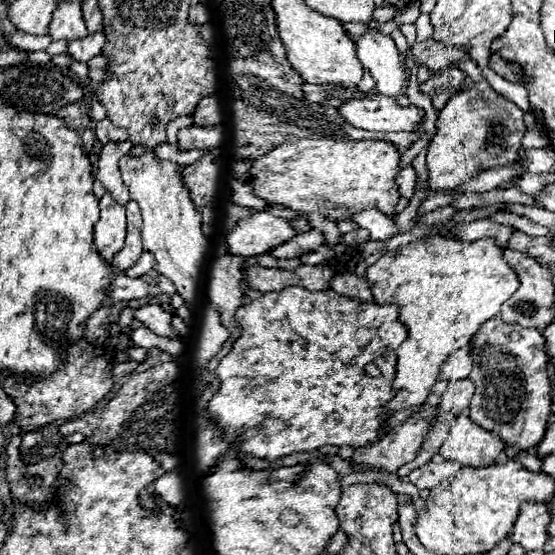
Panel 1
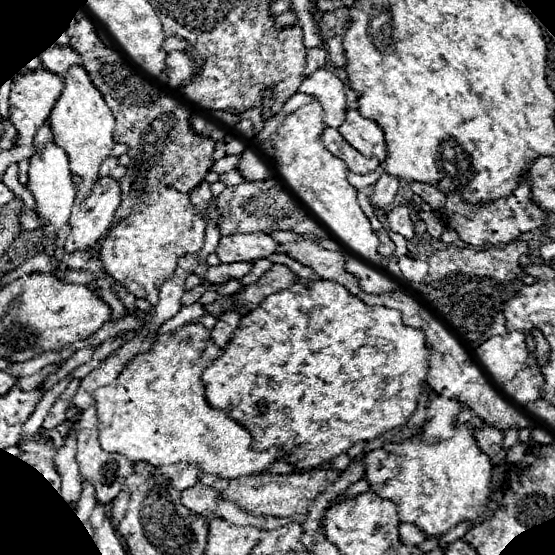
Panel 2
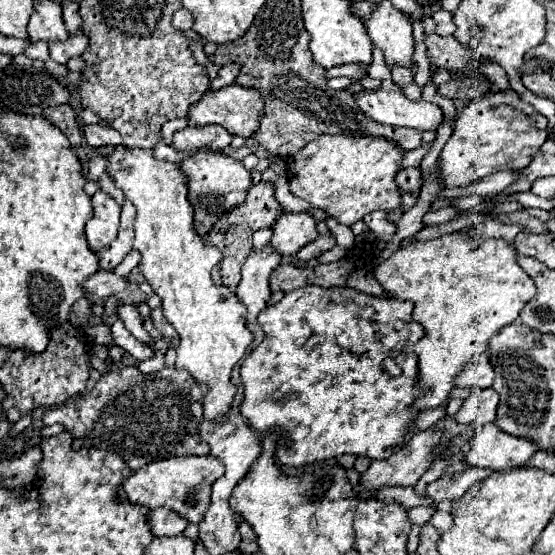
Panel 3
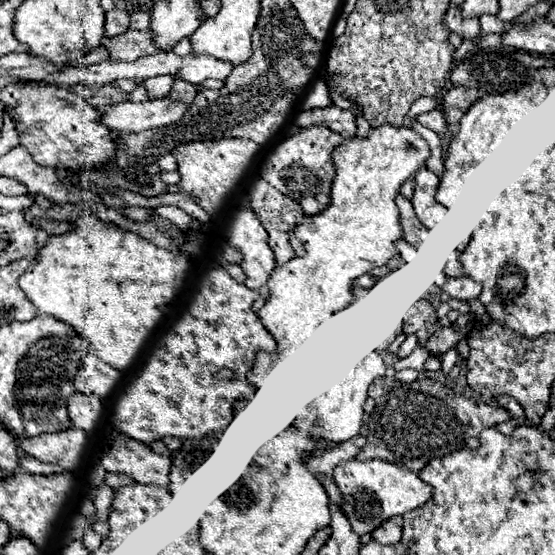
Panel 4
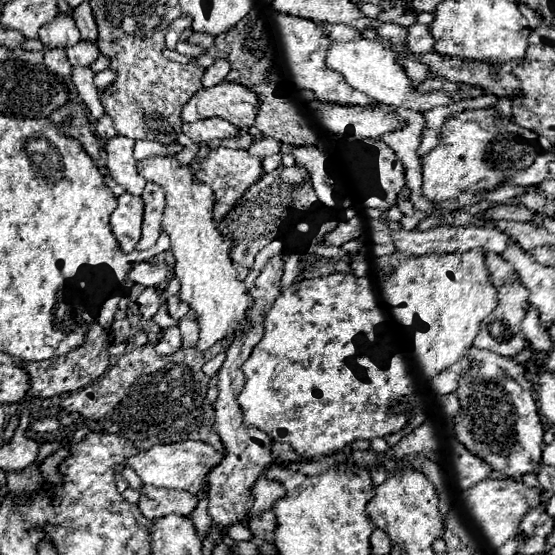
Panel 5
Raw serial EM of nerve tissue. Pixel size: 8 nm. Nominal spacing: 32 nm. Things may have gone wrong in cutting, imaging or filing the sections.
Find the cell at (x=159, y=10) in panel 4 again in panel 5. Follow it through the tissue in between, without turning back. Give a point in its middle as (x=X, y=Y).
(x=369, y=66)

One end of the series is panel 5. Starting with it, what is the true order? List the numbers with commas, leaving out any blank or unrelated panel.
5, 2, 1, 3, 4

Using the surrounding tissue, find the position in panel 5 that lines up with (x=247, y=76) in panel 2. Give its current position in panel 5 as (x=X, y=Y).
(x=154, y=94)

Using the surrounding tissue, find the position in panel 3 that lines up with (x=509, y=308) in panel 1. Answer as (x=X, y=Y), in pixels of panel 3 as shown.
(x=527, y=315)

